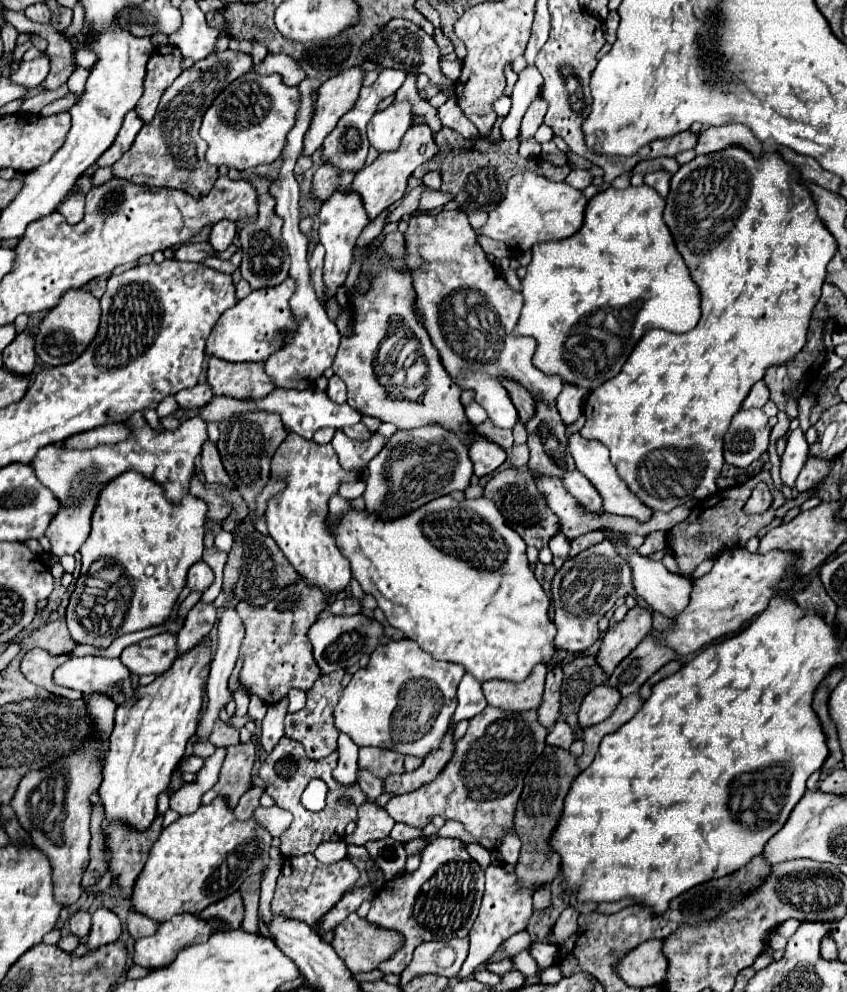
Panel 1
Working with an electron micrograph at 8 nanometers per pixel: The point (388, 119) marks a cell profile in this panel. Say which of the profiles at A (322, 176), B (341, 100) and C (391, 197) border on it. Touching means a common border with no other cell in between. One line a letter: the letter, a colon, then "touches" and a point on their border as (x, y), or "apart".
A: apart
B: apart
C: touches (399, 144)

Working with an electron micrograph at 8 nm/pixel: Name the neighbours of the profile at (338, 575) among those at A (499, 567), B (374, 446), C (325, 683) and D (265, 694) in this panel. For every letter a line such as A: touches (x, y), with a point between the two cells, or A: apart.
A: touches (339, 549)
B: touches (340, 463)
C: apart
D: touches (314, 588)

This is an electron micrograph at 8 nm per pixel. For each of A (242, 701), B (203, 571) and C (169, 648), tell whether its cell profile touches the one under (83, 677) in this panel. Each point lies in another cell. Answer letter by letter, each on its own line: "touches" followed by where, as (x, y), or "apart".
A: apart
B: apart
C: touches (125, 666)

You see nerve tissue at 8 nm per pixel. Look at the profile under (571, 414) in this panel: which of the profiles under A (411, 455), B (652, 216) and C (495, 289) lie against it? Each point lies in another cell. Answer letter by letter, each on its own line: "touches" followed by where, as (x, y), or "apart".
A: apart
B: touches (578, 387)
C: touches (558, 394)

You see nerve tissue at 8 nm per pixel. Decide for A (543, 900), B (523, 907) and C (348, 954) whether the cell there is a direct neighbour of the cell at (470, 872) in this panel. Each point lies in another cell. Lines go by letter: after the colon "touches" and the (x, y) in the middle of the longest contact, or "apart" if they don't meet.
A: apart
B: touches (480, 903)
C: touches (388, 930)

